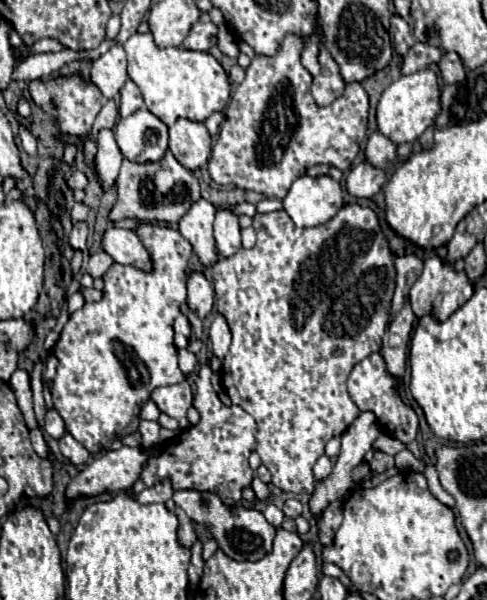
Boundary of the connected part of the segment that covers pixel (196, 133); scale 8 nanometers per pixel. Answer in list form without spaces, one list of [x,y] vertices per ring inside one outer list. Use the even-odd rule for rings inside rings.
[[[178,118],[170,126],[170,152],[188,170],[198,170],[208,162],[210,144],[210,132],[204,122]]]

